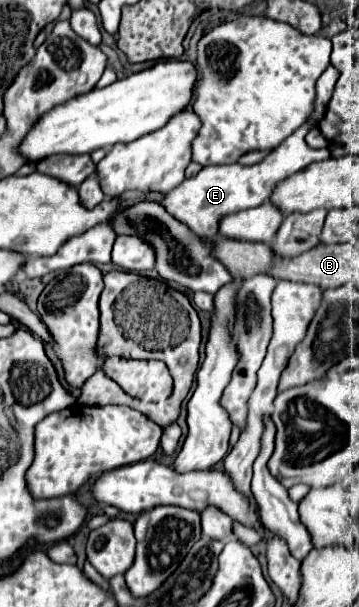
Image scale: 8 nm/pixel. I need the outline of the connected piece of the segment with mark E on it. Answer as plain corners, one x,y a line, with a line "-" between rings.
327,67
325,73
317,79
313,111
307,117
307,121
295,131
295,135
289,135
289,139
285,139
277,149
269,151
267,157
261,163
255,163
255,165
233,163
233,165
209,165
209,167
203,167
195,177
189,177
183,183
179,183
179,187
163,193
159,205
163,205
167,209
167,213
173,215
177,221
185,223
195,235
211,239
211,237
215,237
219,233
219,223
221,223
223,217
227,217
231,213
237,213
237,211
245,211
245,209
263,205
265,201
269,201
275,183
279,183
281,179
301,171
309,163
329,159
331,157
329,147
311,149
305,143
305,135
323,117
323,111
327,107
327,99
331,99
331,91
335,87
335,79
339,79
339,71
335,71
335,67

